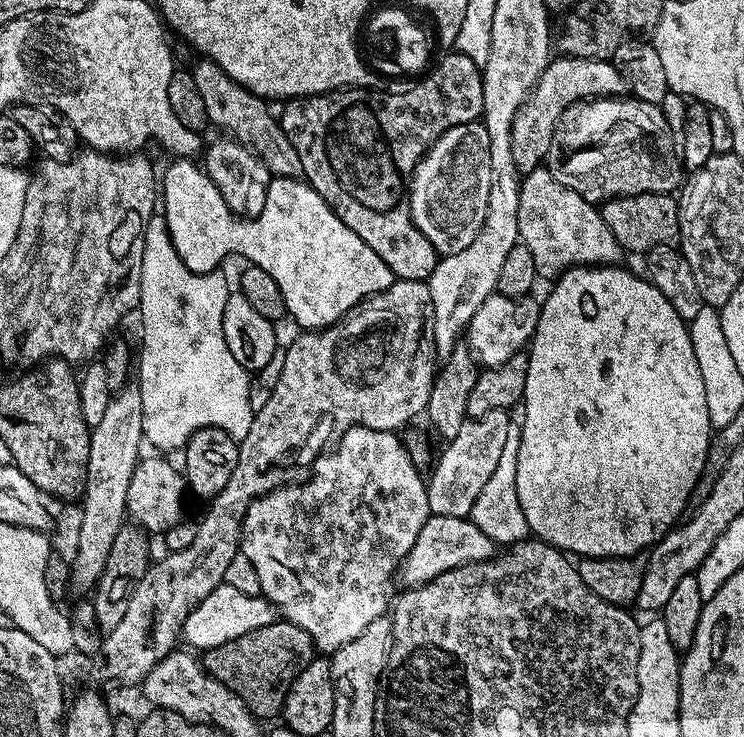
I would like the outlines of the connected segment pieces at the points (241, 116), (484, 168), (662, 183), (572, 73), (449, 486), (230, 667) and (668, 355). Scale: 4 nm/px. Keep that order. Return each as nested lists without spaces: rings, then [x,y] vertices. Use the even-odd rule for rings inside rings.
[[[207,58],[197,59],[197,64],[190,68],[194,82],[198,85],[198,91],[202,94],[202,102],[206,105],[209,125],[221,128],[221,133],[227,134],[231,139],[240,144],[246,144],[252,151],[266,162],[268,171],[273,177],[294,176],[303,177],[302,161],[298,153],[291,145],[289,138],[280,125],[277,113],[268,109],[269,101],[263,96],[255,96],[250,90],[246,90],[238,82],[234,82],[218,66],[218,62]]]
[[[483,123],[454,126],[429,146],[427,154],[412,171],[408,201],[412,207],[414,226],[422,230],[430,246],[434,246],[441,257],[453,256],[458,254],[458,250],[466,250],[466,246],[478,238],[478,230],[482,230],[486,218],[486,202],[490,202],[490,134],[486,134]]]
[[[622,110],[622,118],[616,120],[622,122],[614,122],[614,132],[602,130],[602,144],[588,144],[576,150],[574,156],[560,166],[560,172],[548,170],[548,173],[562,182],[562,186],[582,194],[582,198],[595,205],[616,196],[675,193],[686,172],[678,151],[678,138],[670,130],[670,122],[661,119],[657,124],[644,124],[643,118],[635,116],[632,110]]]
[[[563,54],[549,59],[536,87],[524,99],[524,104],[512,123],[512,149],[516,167],[521,173],[533,172],[541,167],[542,162],[547,161],[550,142],[556,137],[556,129],[567,113],[564,111],[571,104],[576,104],[579,100],[588,100],[591,96],[610,95],[616,88],[616,80],[618,84],[616,65],[607,60],[591,60]]]
[[[502,409],[492,410],[476,419],[466,419],[453,440],[443,445],[444,453],[436,464],[436,469],[426,480],[428,489],[428,511],[433,516],[466,516],[471,514],[475,499],[482,486],[494,473],[503,448],[505,447],[507,426],[510,416]]]
[[[280,618],[239,638],[232,638],[222,646],[207,649],[203,653],[202,663],[212,677],[242,698],[253,716],[264,721],[283,713],[290,686],[312,659],[314,645],[310,634],[306,634],[302,626],[294,626]]]
[[[580,266],[569,267],[561,272],[552,284],[552,293],[546,298],[543,297],[538,326],[526,348],[528,368],[522,401],[524,418],[521,423],[521,445],[518,446],[517,462],[518,503],[526,516],[529,529],[539,539],[555,544],[561,552],[576,558],[633,556],[635,552],[651,549],[657,540],[672,531],[681,519],[680,511],[689,507],[692,487],[694,482],[698,482],[706,462],[708,444],[714,435],[689,325],[678,316],[662,291],[658,290],[658,286],[649,283],[643,275],[635,276],[622,267]]]

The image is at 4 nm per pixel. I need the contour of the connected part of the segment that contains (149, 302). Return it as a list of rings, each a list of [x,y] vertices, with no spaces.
[[[153,214],[144,231],[142,250],[141,292],[138,314],[144,327],[144,341],[138,348],[138,383],[142,394],[142,430],[153,449],[168,454],[171,448],[183,449],[188,439],[203,428],[221,428],[237,442],[246,438],[254,413],[250,408],[250,374],[238,366],[222,334],[222,314],[226,310],[230,285],[217,270],[198,274],[178,258],[163,215]]]

